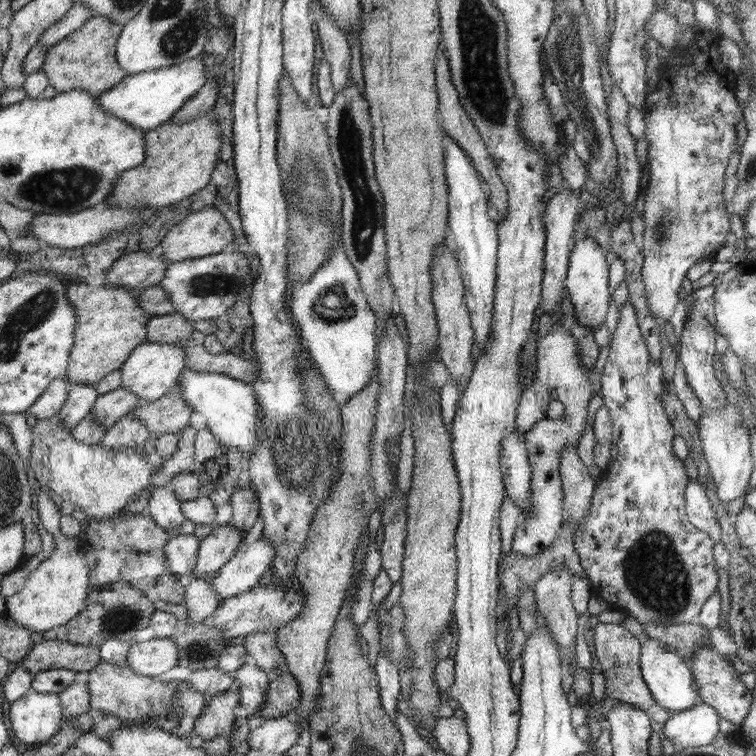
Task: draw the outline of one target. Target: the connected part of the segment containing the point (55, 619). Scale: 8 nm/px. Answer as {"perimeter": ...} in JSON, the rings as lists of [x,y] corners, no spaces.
{"perimeter":[[[62,534],[55,539],[54,552],[29,572],[25,587],[6,598],[7,617],[31,633],[44,633],[62,627],[88,607],[90,568],[78,537]]]}

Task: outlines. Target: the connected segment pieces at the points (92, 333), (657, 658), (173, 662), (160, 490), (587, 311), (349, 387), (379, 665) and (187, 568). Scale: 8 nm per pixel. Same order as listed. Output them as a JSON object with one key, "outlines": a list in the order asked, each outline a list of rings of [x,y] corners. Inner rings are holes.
{"outlines":[[[[86,279],[71,281],[69,286],[68,299],[72,303],[77,313],[77,326],[75,332],[75,342],[73,344],[69,366],[65,372],[67,380],[71,383],[95,385],[100,383],[106,375],[119,371],[125,364],[129,356],[139,344],[145,342],[147,335],[147,324],[150,316],[138,306],[136,296],[139,292],[130,288],[114,288],[111,286],[91,287],[87,285]]],[[[649,639],[642,647],[640,658],[641,676],[644,678],[645,684],[649,686],[650,692],[653,693],[658,706],[667,708],[671,712],[682,712],[701,702],[698,685],[686,664],[686,658],[669,652],[664,642]]],[[[170,638],[135,642],[128,652],[126,664],[134,673],[158,678],[160,674],[178,666],[178,654],[178,646]]],[[[172,483],[158,486],[150,492],[148,505],[142,514],[153,518],[167,531],[177,532],[177,528],[187,519],[182,514],[181,500],[174,494]]],[[[584,237],[574,243],[574,250],[570,254],[566,288],[576,307],[576,317],[583,325],[596,329],[604,326],[604,318],[610,304],[610,288],[608,288],[608,262],[607,254],[602,254],[600,246],[593,237]]],[[[341,238],[333,249],[333,255],[326,264],[322,264],[320,271],[305,281],[298,281],[297,286],[291,288],[289,310],[293,322],[299,327],[305,348],[326,384],[345,402],[369,386],[376,370],[377,318],[360,288],[357,268],[349,260],[348,250]]],[[[378,655],[374,669],[378,680],[381,705],[396,722],[397,698],[400,694],[399,668],[388,661],[388,656]]],[[[174,535],[170,536],[164,545],[164,552],[167,558],[168,573],[182,575],[192,573],[196,566],[198,547],[200,539],[194,535]]]]}

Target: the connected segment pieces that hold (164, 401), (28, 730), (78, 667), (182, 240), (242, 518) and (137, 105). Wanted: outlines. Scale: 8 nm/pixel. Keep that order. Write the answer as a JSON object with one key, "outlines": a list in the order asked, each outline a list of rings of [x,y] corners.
{"outlines":[[[[174,387],[161,399],[152,403],[143,402],[140,407],[133,410],[133,414],[156,437],[168,433],[178,433],[189,425],[193,409],[186,405],[181,388]]],[[[30,689],[8,708],[15,744],[34,748],[48,742],[61,731],[65,720],[59,693],[41,693]]],[[[43,639],[38,644],[34,644],[19,665],[25,667],[34,676],[57,669],[87,674],[100,662],[102,662],[100,661],[100,647]]],[[[216,208],[196,210],[194,214],[188,214],[186,218],[173,226],[161,240],[164,253],[159,253],[159,255],[170,264],[222,253],[224,247],[234,240],[233,228],[230,228],[227,217],[224,218],[222,214],[224,213]]],[[[249,485],[237,487],[232,493],[230,504],[233,508],[233,516],[227,524],[245,534],[248,533],[261,512],[256,491]]],[[[199,56],[159,70],[127,74],[112,90],[99,95],[97,100],[105,112],[146,132],[169,122],[206,82],[204,63]]]]}

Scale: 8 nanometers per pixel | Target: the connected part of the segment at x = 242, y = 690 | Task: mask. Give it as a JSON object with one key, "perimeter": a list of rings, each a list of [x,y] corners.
{"perimeter":[[[252,663],[250,666],[245,664],[233,675],[240,681],[240,686],[238,686],[240,706],[246,710],[246,713],[251,714],[250,718],[259,716],[268,684],[270,684],[268,674]]]}

